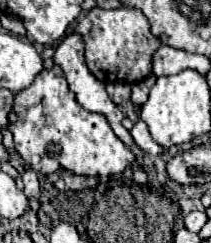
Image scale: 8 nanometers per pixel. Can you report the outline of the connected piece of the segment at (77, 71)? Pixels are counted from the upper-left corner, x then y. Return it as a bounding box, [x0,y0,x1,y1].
[53,33,131,145]

